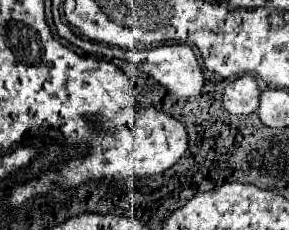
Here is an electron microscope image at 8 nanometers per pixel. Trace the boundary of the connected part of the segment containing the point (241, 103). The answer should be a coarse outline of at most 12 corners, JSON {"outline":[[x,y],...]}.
{"outline":[[251,75],[229,81],[223,107],[249,115],[259,107],[259,87]]}

